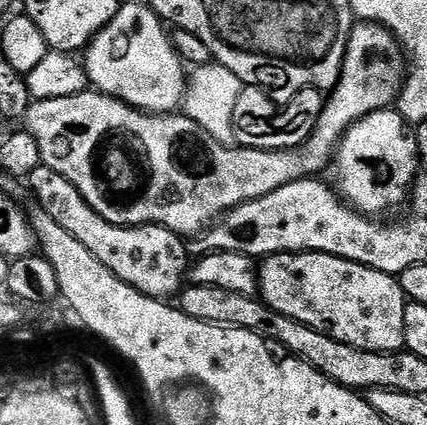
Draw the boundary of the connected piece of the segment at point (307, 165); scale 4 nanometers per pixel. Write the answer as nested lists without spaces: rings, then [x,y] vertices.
[[[358,23],[350,30],[350,38],[344,46],[344,50],[342,74],[338,80],[338,85],[334,89],[329,90],[322,107],[322,113],[318,116],[318,121],[315,123],[314,129],[309,137],[294,149],[243,149],[241,147],[230,148],[228,146],[222,146],[212,135],[208,135],[208,131],[202,130],[200,126],[185,115],[143,113],[141,109],[134,109],[131,105],[126,105],[123,101],[117,101],[115,97],[107,97],[106,94],[97,91],[87,91],[72,95],[70,98],[48,99],[47,101],[35,100],[24,116],[24,123],[26,123],[24,129],[25,132],[32,135],[32,139],[36,139],[36,143],[40,147],[42,164],[49,167],[52,171],[64,175],[64,179],[68,179],[68,183],[72,183],[72,187],[76,187],[76,191],[80,191],[80,195],[86,200],[88,207],[92,207],[97,213],[104,215],[104,219],[108,219],[108,223],[128,226],[159,225],[177,233],[183,239],[190,239],[190,236],[193,238],[195,235],[205,233],[229,209],[240,207],[244,202],[251,201],[252,199],[260,199],[264,195],[268,195],[272,191],[276,191],[293,181],[305,181],[313,178],[315,175],[322,175],[318,173],[324,172],[326,168],[327,172],[335,160],[338,146],[342,144],[343,137],[346,136],[346,133],[352,126],[360,119],[367,117],[370,113],[374,113],[377,109],[385,109],[395,104],[398,94],[402,92],[402,82],[408,73],[408,61],[402,52],[401,45],[398,43],[398,38],[390,30],[385,29],[383,25]]]

